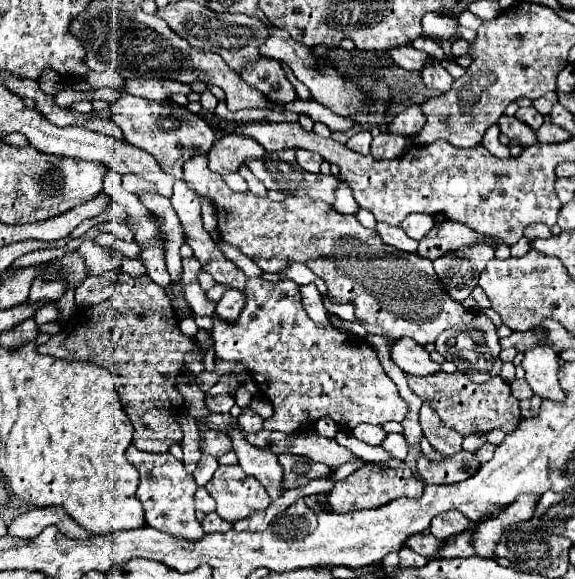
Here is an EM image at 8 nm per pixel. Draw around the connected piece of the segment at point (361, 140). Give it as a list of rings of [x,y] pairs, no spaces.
[[[360,131],[360,133],[356,133],[346,145],[348,145],[352,151],[356,151],[356,153],[366,155],[366,153],[370,153],[370,143],[372,143],[370,131]]]

